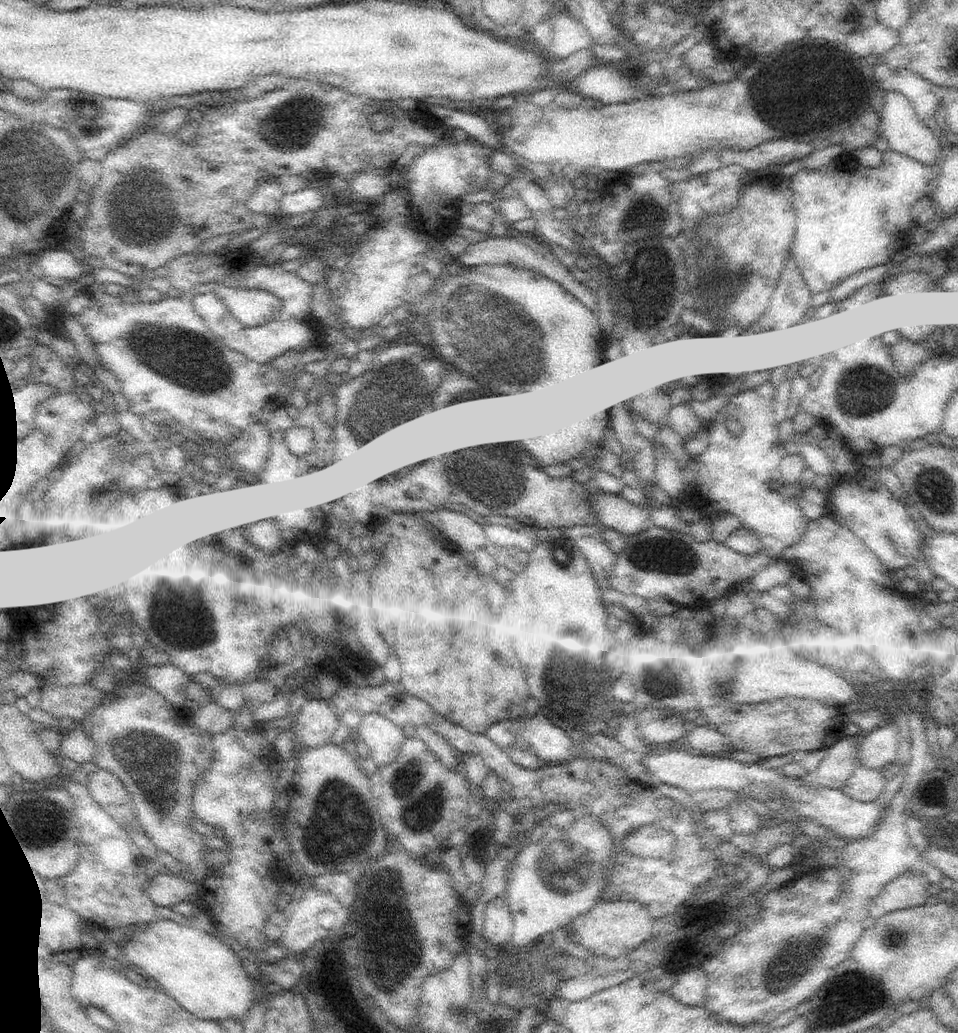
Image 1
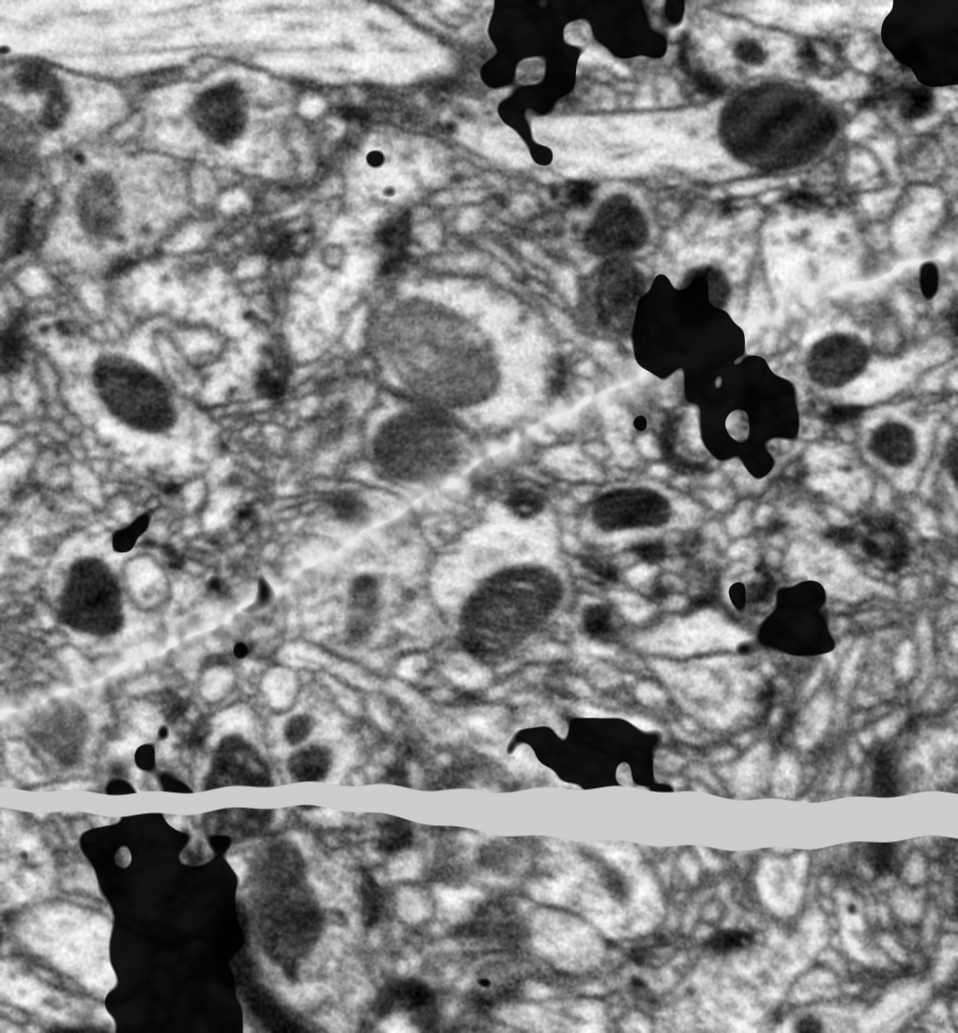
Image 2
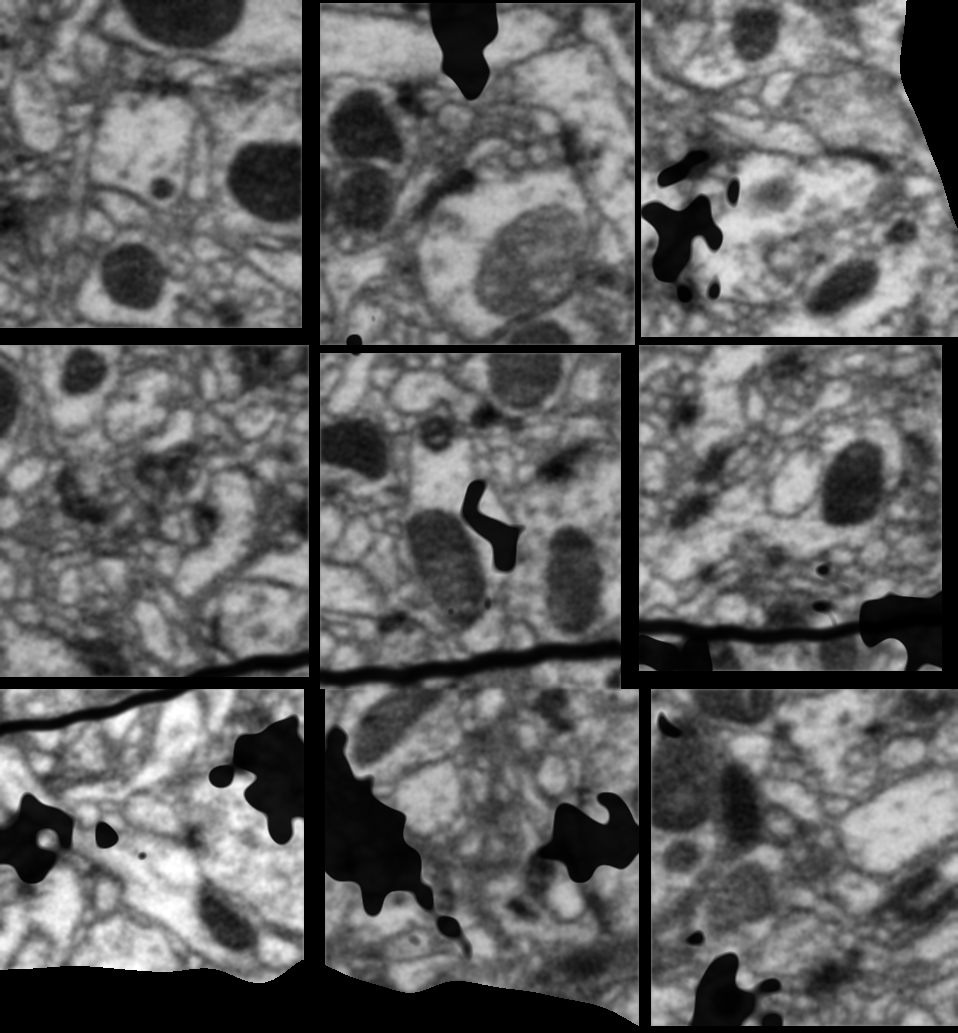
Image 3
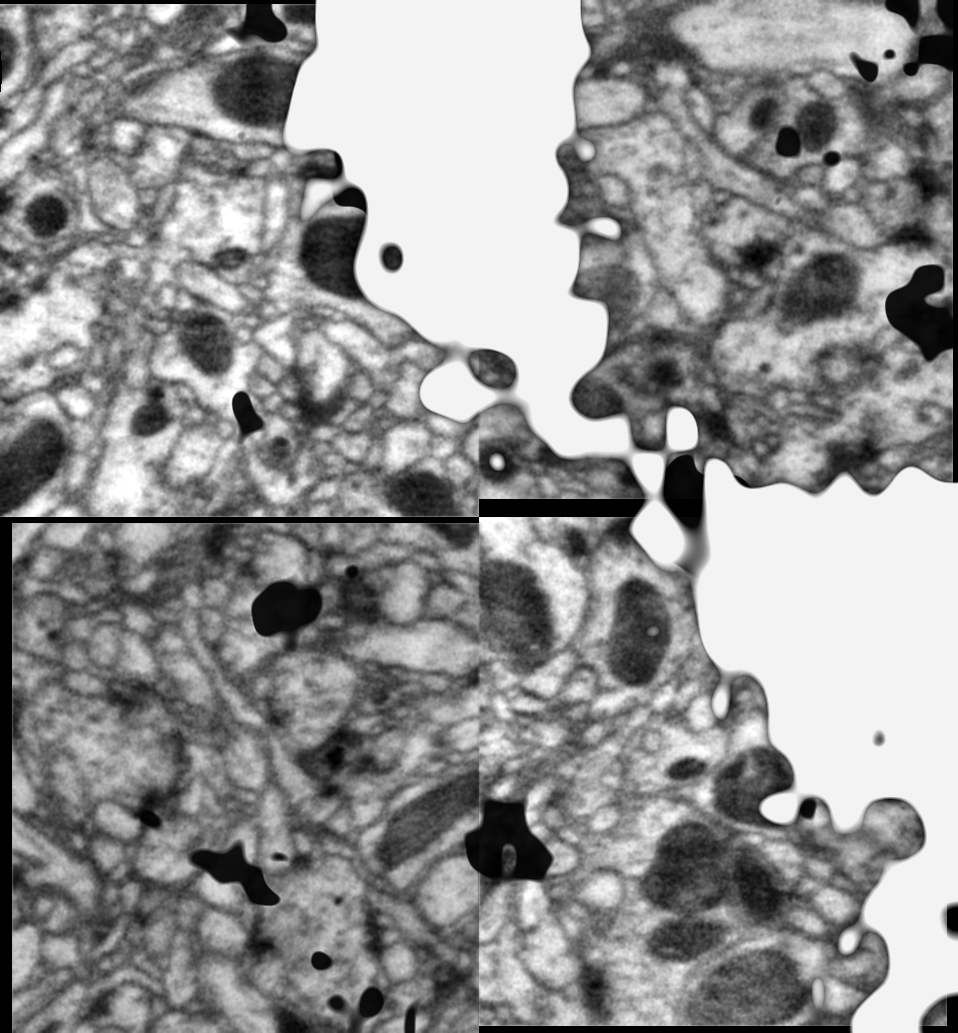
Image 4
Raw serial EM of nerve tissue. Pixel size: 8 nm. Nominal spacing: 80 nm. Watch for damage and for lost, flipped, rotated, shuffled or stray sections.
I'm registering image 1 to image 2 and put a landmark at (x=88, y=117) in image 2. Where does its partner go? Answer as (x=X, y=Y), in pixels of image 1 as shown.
(x=126, y=137)

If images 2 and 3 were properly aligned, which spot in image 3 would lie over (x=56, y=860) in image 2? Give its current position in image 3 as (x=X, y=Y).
(x=932, y=735)

